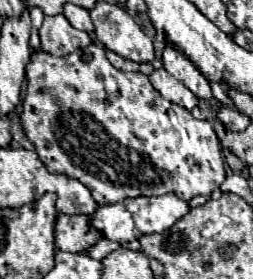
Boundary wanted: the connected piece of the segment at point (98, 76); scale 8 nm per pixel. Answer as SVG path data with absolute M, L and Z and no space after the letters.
M91 42L87 48L77 50L73 54L67 54L67 56L61 56L61 58L57 58L53 54L45 54L45 52L37 52L37 54L31 56L31 60L27 64L27 94L25 94L25 100L23 100L21 124L23 124L27 138L33 142L41 162L47 166L47 170L53 172L53 174L67 174L71 178L81 180L93 192L93 198L99 206L121 202L129 196L131 198L133 196L163 196L163 194L169 194L169 192L177 194L181 200L191 200L197 194L211 194L225 180L225 162L223 162L223 156L221 156L221 144L217 140L213 124L209 120L197 120L197 118L191 116L189 110L165 100L151 86L151 82L145 74L123 72L123 70L117 70L115 66L111 66L109 60L105 58L105 46L99 44L99 42Z

